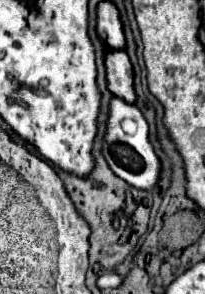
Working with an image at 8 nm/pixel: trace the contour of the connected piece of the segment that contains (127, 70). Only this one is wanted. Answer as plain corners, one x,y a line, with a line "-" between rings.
107,50
105,66
107,66
109,90
117,98
121,98
129,104
135,104
137,92
135,92
135,84
133,84
133,66
131,66
127,52
125,50
117,50
117,52

